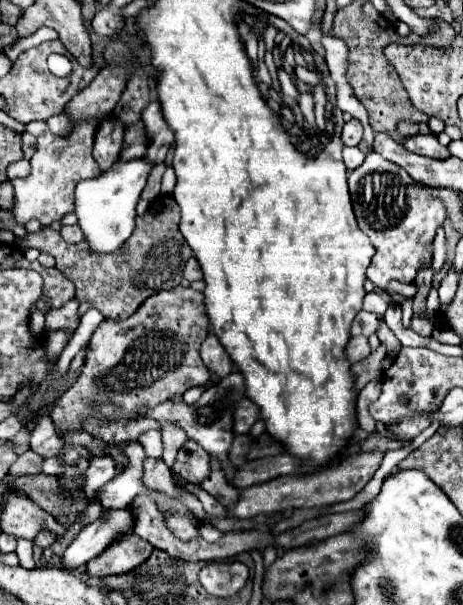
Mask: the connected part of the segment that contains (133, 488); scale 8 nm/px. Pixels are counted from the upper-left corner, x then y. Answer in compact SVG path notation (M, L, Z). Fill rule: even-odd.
M129 441L123 445L123 451L129 457L129 467L121 475L117 475L113 481L109 481L105 487L101 487L103 507L125 509L133 501L133 497L137 497L139 493L149 493L141 483L143 459L145 459L145 451L141 443Z

